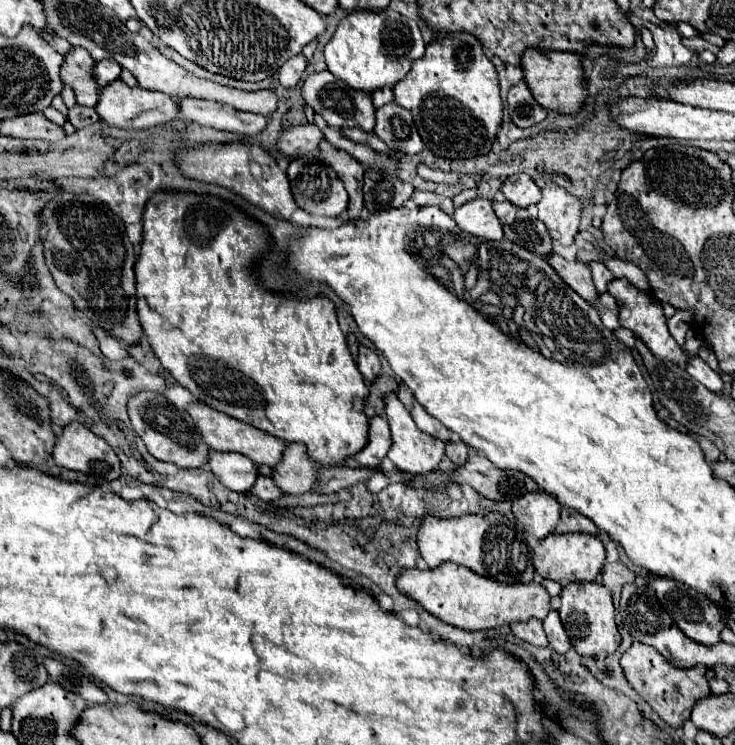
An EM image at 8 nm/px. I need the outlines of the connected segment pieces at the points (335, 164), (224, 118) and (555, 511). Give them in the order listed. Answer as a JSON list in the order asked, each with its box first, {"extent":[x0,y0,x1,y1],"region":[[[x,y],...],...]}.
[{"extent":[320,140,364,220],"region":[[[322,140],[320,152],[322,152],[324,160],[330,162],[330,166],[338,172],[338,176],[346,184],[346,192],[350,196],[348,208],[346,208],[348,220],[358,220],[360,212],[364,208],[364,192],[362,192],[364,166],[358,160],[354,160],[350,154],[346,154],[344,150],[338,150],[332,144],[328,144],[328,140]]]},{"extent":[178,98,266,136],"region":[[[178,98],[180,118],[198,122],[200,126],[210,126],[216,130],[226,130],[232,134],[244,134],[254,136],[266,126],[266,116],[242,112],[226,104],[210,102],[210,100],[198,100],[198,98]]]},{"extent":[512,490,560,538],"region":[[[544,490],[518,498],[512,506],[512,512],[526,532],[534,534],[536,538],[544,538],[554,532],[554,526],[560,522],[560,504],[554,494]]]}]

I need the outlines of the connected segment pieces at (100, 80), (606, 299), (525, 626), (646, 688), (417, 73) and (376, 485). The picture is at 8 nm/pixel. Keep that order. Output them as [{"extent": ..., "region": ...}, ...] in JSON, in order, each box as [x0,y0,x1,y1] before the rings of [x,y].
[{"extent":[94,60,120,88],"region":[[[102,60],[94,64],[94,82],[98,88],[104,88],[106,84],[110,84],[112,80],[116,80],[120,76],[120,66],[116,62],[110,60]]]},{"extent":[592,292,620,330],"region":[[[608,292],[606,294],[600,294],[596,298],[596,302],[592,302],[592,306],[598,310],[598,314],[602,318],[602,324],[608,330],[616,330],[620,326],[620,320],[618,320],[618,304],[616,304],[616,300]]]},{"extent":[510,618,548,646],"region":[[[530,618],[526,622],[512,622],[510,624],[512,628],[512,634],[528,644],[534,644],[534,646],[548,646],[548,640],[546,640],[546,634],[542,630],[542,622],[538,618]]]},{"extent":[620,642,710,728],"region":[[[634,642],[620,658],[620,666],[624,670],[626,680],[630,686],[652,706],[652,710],[672,728],[682,728],[682,724],[690,718],[690,712],[694,704],[706,696],[710,696],[708,678],[706,678],[706,666],[694,666],[694,668],[676,668],[670,662],[666,662],[652,646]]]},{"extent":[392,34,502,158],"region":[[[472,34],[436,36],[426,46],[424,56],[412,62],[406,78],[394,84],[392,92],[396,104],[412,112],[420,138],[436,156],[474,158],[490,152],[502,122],[502,100],[494,64]]]},{"extent":[366,472,390,492],"region":[[[376,472],[376,474],[366,482],[366,488],[368,488],[370,492],[380,492],[388,482],[390,482],[390,480],[388,480],[388,476],[386,476],[386,474]]]}]

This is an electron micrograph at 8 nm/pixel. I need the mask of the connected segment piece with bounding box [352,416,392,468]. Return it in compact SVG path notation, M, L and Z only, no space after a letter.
M374 416L370 420L370 432L368 432L368 444L354 454L352 458L366 468L378 468L380 462L384 460L388 448L390 448L392 440L390 440L390 428L388 422L382 416Z

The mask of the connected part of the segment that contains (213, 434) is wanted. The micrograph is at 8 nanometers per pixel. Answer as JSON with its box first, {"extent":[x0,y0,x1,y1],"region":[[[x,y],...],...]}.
{"extent":[188,402,286,468],"region":[[[204,402],[190,404],[188,412],[194,418],[196,426],[200,428],[200,434],[202,434],[204,442],[212,450],[216,450],[216,452],[238,452],[238,454],[248,456],[256,464],[266,464],[270,468],[274,468],[282,460],[286,444],[280,438],[274,438],[272,434],[266,434],[266,432],[262,432],[262,430],[258,430],[258,428],[254,428],[250,424],[238,422],[236,418],[230,418],[228,414],[218,414],[216,410],[210,410],[210,406],[206,406]]]}

